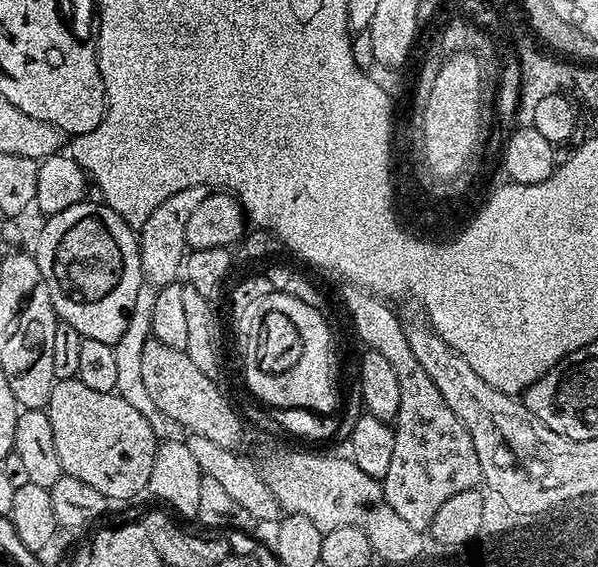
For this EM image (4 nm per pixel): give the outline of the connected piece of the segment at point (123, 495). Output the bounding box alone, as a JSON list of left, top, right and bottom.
[45,379,157,502]

